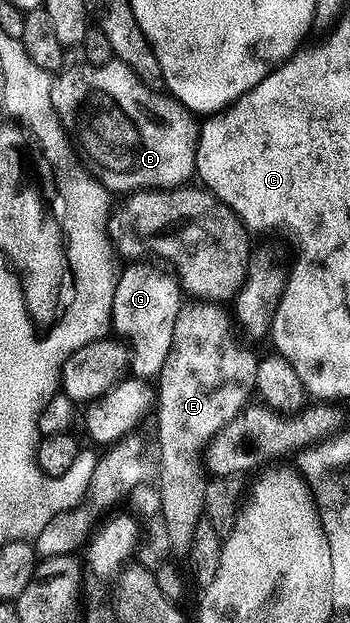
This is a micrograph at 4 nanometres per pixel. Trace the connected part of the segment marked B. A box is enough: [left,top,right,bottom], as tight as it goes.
[52,61,200,193]

